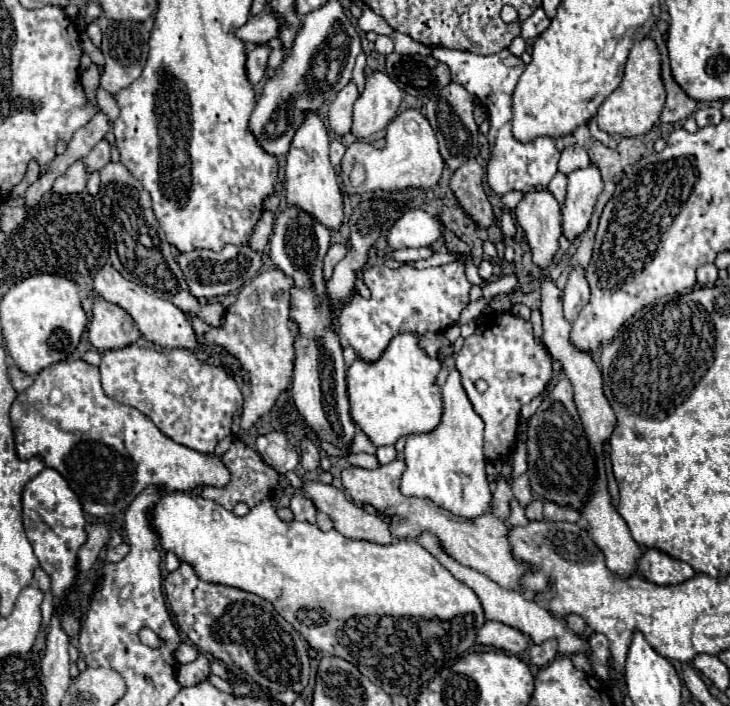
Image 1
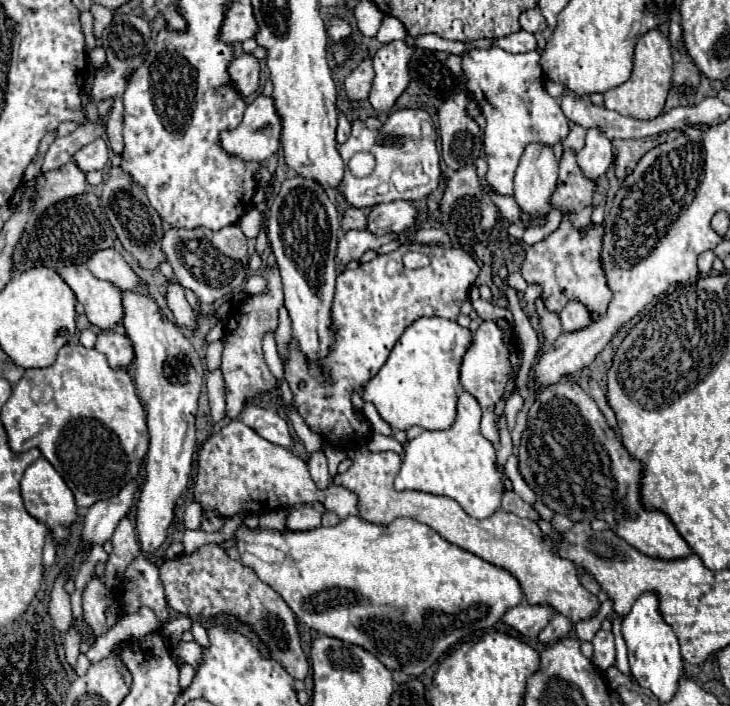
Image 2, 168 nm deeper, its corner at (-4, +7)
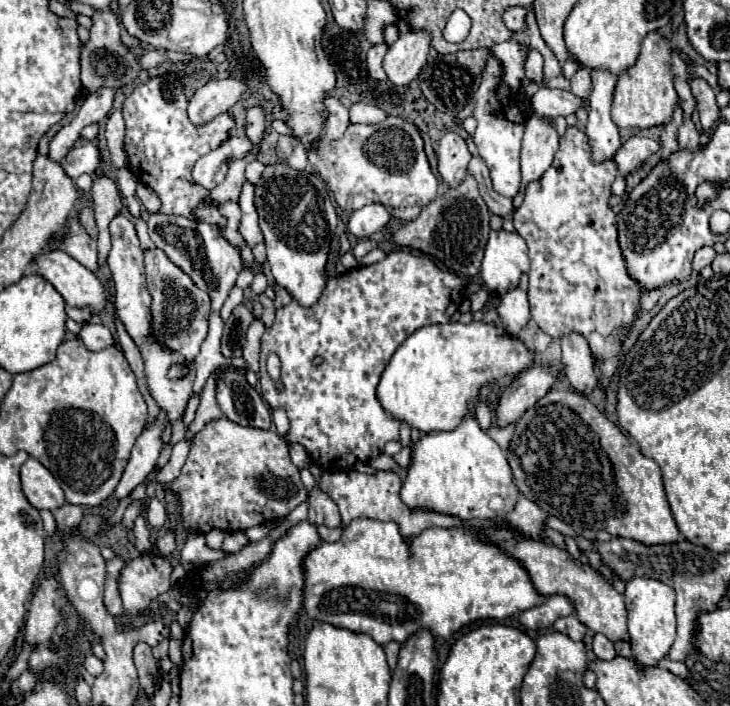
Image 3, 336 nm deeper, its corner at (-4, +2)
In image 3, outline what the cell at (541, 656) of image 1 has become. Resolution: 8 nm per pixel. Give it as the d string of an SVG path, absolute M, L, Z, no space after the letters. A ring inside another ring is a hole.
M569 615L569 617L561 617L561 619L557 619L557 621L553 623L551 629L553 629L553 631L559 631L559 633L565 633L565 635L571 637L573 641L581 641L581 639L585 637L585 633L587 633L587 627L581 625L581 623L577 621L575 615Z

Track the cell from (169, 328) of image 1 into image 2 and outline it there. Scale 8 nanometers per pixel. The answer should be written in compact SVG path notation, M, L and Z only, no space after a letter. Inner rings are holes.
M115 248L93 252L87 260L87 266L93 276L107 280L121 290L129 290L137 286L135 270L125 262L125 258Z

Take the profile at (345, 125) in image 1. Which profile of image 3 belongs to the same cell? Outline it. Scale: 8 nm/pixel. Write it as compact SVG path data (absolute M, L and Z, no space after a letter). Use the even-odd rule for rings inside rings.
M381 43L381 45L373 45L369 51L367 51L367 69L369 69L369 75L375 79L375 81L385 81L385 71L381 67L381 61L383 61L383 55L387 53L387 43Z

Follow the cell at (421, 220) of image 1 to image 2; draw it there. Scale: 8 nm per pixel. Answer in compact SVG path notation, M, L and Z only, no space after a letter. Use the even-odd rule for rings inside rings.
M409 202L375 204L367 216L367 230L373 234L403 234L415 226L417 210Z

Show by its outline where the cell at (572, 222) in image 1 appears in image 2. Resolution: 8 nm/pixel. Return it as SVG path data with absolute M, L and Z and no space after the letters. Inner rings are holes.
M593 126L587 130L585 146L577 154L577 164L583 168L585 176L593 180L601 178L613 164L613 146L601 128Z

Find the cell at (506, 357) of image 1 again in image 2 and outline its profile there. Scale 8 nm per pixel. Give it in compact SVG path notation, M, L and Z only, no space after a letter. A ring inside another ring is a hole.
M487 320L483 322L475 336L473 336L473 346L467 350L465 358L463 358L463 366L461 366L461 384L463 388L477 398L477 402L483 408L483 418L481 418L481 434L491 442L493 434L491 434L491 414L495 410L495 404L499 402L503 388L507 384L507 376L509 372L513 372L511 364L509 364L509 346L511 342L505 340L505 334L501 332L501 328L493 322Z

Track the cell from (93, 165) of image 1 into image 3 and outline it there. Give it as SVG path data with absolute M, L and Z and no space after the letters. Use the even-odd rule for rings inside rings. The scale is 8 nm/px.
M93 141L71 149L65 157L65 163L63 163L65 173L73 181L83 173L89 173L89 175L97 173L99 167L101 167L101 151L99 151L97 143L93 143Z

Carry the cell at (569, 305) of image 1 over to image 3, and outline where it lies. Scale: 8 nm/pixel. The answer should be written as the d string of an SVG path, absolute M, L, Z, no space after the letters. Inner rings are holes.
M569 333L561 339L561 349L561 367L567 381L577 393L589 395L597 385L597 373L593 369L593 355L589 343L585 341L585 337L581 337L581 333Z

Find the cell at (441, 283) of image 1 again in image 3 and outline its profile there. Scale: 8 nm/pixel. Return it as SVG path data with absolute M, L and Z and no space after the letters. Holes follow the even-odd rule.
M399 249L399 251L391 251L381 263L361 265L361 267L355 267L355 269L351 269L351 271L339 275L339 277L329 279L329 281L327 281L327 287L325 287L325 291L323 291L323 295L321 295L321 299L319 299L313 307L307 307L307 309L305 309L305 307L297 305L295 301L291 301L289 305L285 305L283 309L279 309L273 327L267 329L267 331L263 333L263 337L261 337L261 371L259 371L259 383L261 383L261 395L263 395L263 399L265 399L273 409L277 409L277 407L285 409L285 413L287 413L287 417L289 417L291 429L289 429L289 433L287 433L285 439L287 439L289 443L301 443L301 445L307 449L307 453L311 455L311 459L313 459L317 465L321 465L323 469L327 469L327 471L349 469L349 467L353 467L355 463L369 461L369 459L377 457L379 453L383 453L383 447L385 447L387 441L397 441L397 439L399 439L399 421L395 421L395 419L381 407L381 403L377 401L375 389L377 389L379 377L381 377L385 365L389 363L391 355L395 353L395 349L405 341L405 337L409 337L409 335L411 335L413 331L417 331L419 327L433 325L433 323L449 323L449 321L451 321L451 315L459 309L459 305L461 305L461 301L463 301L463 289L465 289L465 285L467 285L467 279L463 279L463 277L459 277L459 275L447 271L447 269L439 269L425 253L421 253L421 251L411 251L411 249ZM269 353L277 353L277 357L279 357L279 361L281 361L281 381L283 381L283 385L285 385L285 391L281 391L281 393L275 389L275 383L273 383L273 379L269 377L267 367L265 367ZM315 355L321 355L321 357L323 357L323 363L321 363L319 367L313 365L313 357L315 357Z

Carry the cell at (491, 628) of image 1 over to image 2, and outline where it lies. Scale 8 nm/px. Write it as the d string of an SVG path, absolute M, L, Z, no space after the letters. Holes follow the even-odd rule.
M519 604L505 612L503 622L513 626L525 638L537 638L537 634L549 624L555 610L547 604Z

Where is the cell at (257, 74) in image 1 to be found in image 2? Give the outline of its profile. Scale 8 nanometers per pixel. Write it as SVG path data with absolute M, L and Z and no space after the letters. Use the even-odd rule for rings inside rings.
M243 54L235 58L229 68L229 86L239 92L241 98L247 98L259 88L259 62L253 54Z

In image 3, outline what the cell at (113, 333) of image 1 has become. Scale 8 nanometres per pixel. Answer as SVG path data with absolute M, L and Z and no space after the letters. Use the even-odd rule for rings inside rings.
M49 251L37 259L37 265L39 275L53 283L69 307L89 307L93 313L107 307L109 297L99 277L65 251Z

